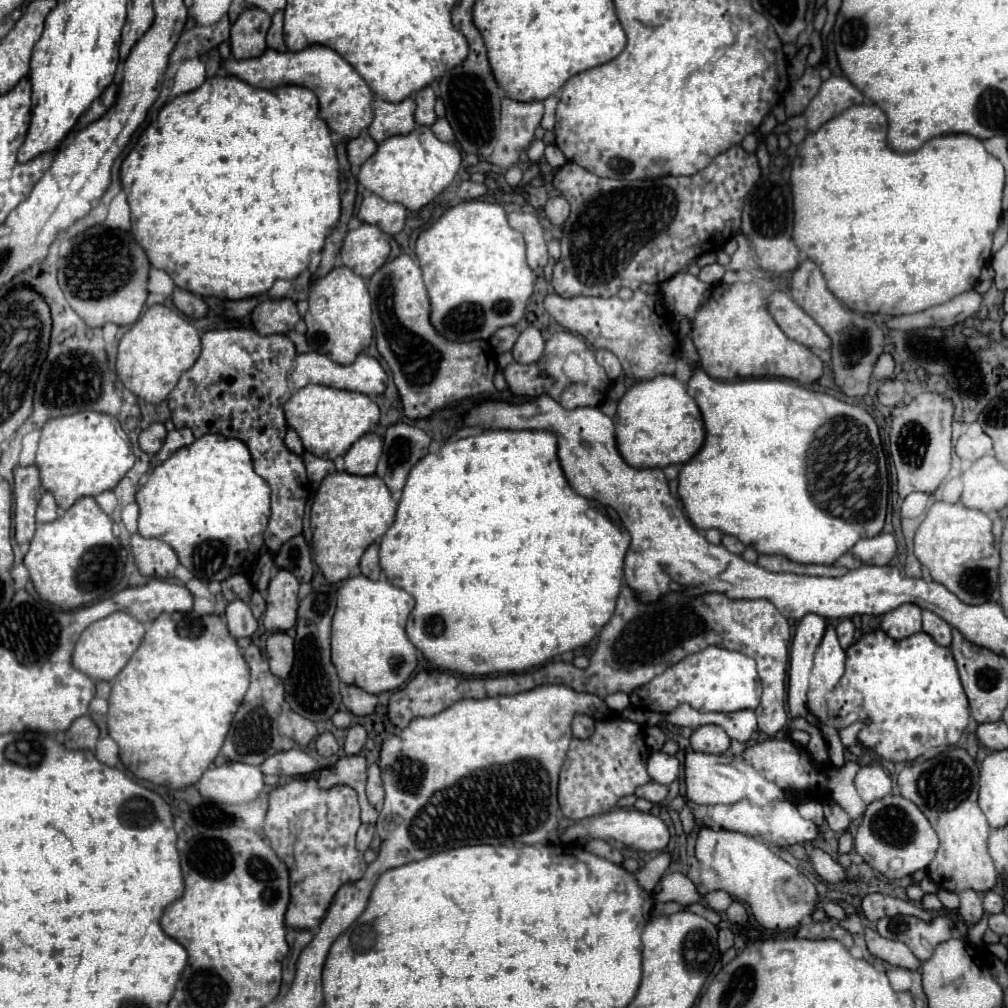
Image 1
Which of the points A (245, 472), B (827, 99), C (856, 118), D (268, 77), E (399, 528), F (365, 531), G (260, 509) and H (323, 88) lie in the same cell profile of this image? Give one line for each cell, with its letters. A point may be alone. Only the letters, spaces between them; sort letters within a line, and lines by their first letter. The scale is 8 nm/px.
A G
B
C
D H
E
F

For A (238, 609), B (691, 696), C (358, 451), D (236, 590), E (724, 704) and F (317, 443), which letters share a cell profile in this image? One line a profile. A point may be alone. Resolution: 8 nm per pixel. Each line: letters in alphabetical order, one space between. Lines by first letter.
A
B E
C
D
F

